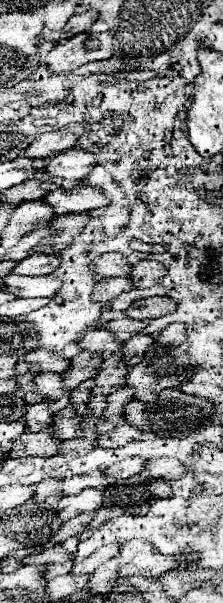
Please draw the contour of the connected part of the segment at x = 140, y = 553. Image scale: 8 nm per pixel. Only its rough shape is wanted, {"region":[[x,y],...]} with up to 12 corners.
{"region":[[142,540],[118,552],[120,576],[160,576],[180,562]]}

